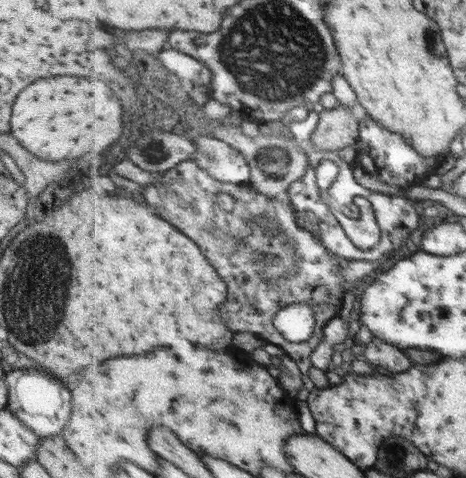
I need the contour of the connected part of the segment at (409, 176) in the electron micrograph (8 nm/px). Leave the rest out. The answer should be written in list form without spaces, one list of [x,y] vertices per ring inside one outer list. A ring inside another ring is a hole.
[[[366,114],[360,119],[359,139],[356,144],[357,162],[364,172],[376,181],[395,185],[399,189],[422,183],[428,175],[448,164],[440,157],[424,157],[402,134],[387,130],[380,122]]]

